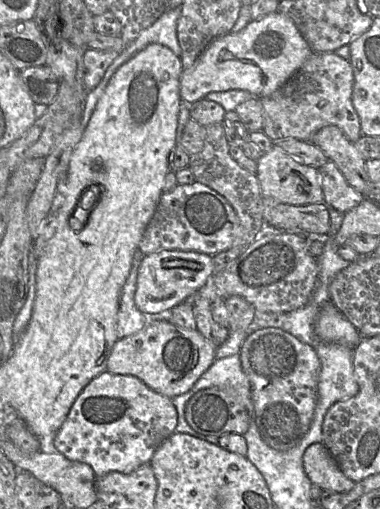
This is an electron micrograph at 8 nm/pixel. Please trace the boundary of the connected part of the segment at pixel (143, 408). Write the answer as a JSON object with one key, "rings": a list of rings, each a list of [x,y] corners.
{"rings":[[[104,371],[92,379],[78,395],[49,445],[69,460],[90,465],[96,477],[113,471],[129,474],[150,462],[161,443],[175,433],[177,422],[178,415],[171,398],[155,392],[134,376]]]}

